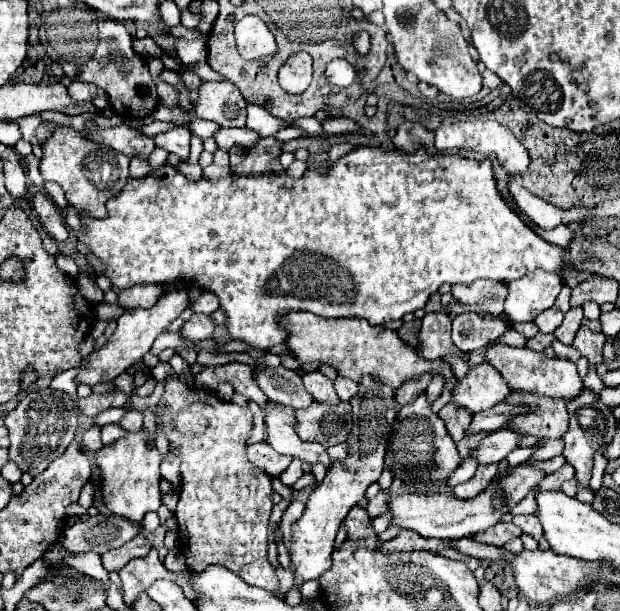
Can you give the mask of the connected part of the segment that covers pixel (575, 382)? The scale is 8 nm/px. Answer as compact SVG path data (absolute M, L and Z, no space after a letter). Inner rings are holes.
M497 343L497 345L489 347L489 351L485 353L485 363L495 367L501 373L501 377L509 383L511 391L517 391L521 395L571 401L571 399L579 397L583 391L583 381L577 373L577 367L575 367L575 363L571 363L567 359L549 359L543 353L537 353L537 351L531 351L525 347L517 349L517 347Z

